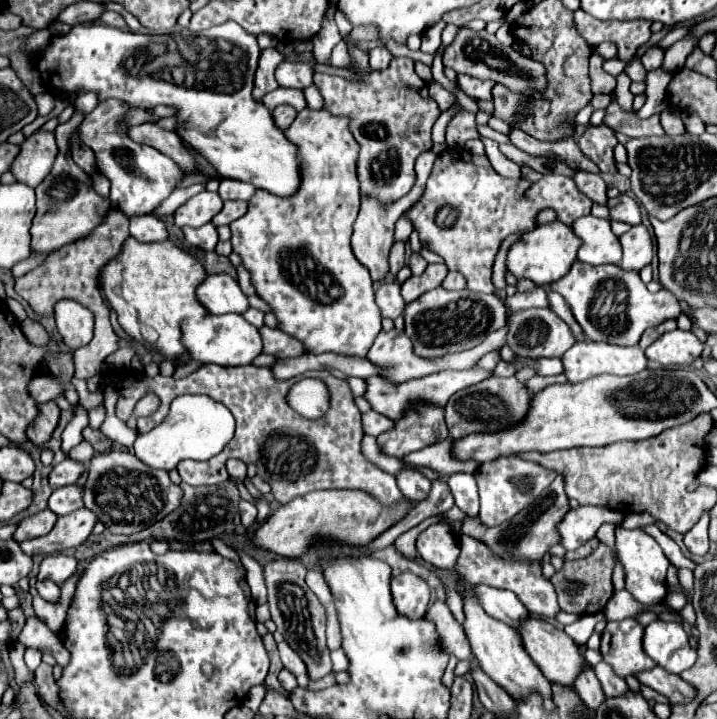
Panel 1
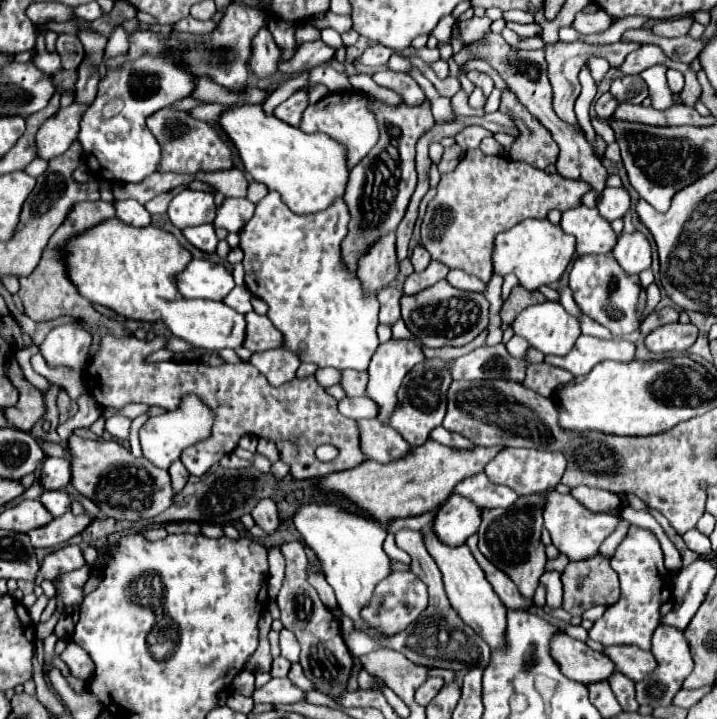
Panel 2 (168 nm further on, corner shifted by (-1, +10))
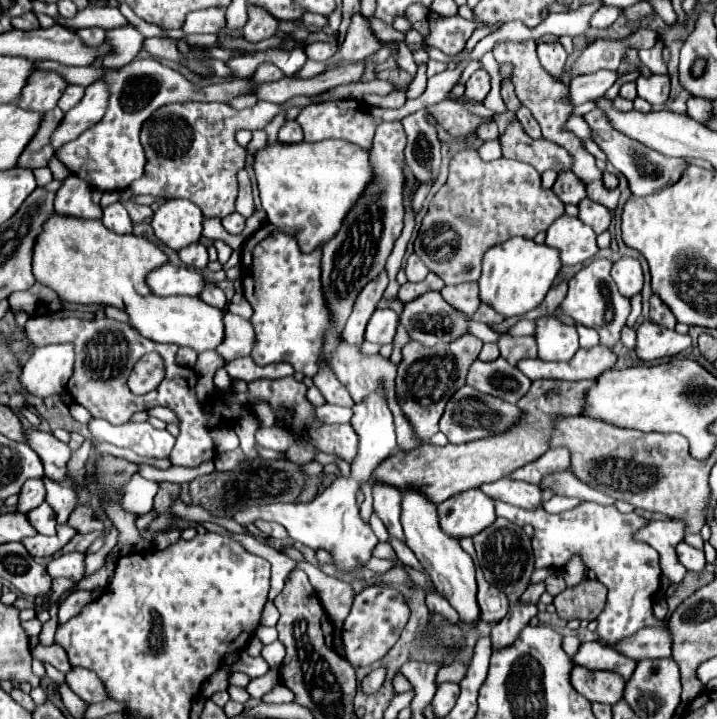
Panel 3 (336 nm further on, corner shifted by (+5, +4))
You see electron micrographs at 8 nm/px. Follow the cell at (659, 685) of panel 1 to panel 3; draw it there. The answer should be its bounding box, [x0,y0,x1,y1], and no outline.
[574,641,636,681]

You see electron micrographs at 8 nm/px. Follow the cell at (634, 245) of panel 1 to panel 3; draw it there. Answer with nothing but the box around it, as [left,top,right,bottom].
[612,257,644,299]

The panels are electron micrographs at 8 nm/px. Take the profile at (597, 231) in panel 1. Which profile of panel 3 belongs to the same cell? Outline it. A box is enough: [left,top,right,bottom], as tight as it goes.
[546,215,598,265]

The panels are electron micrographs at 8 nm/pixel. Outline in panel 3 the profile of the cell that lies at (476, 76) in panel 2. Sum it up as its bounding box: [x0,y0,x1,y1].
[466,69,490,101]

